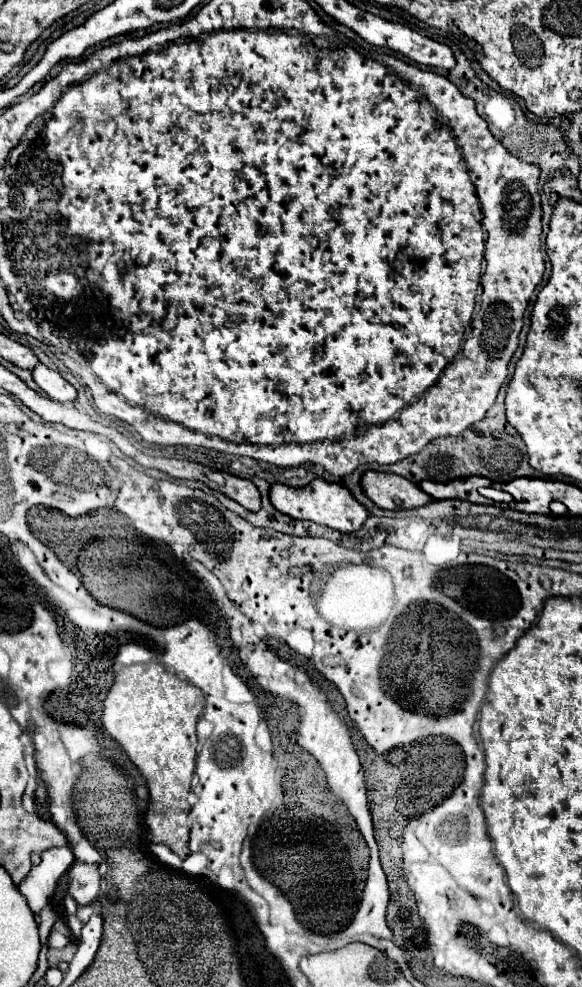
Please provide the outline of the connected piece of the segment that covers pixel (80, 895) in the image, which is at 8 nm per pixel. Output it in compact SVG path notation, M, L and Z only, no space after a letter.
M74 862L68 870L68 878L68 892L78 904L92 904L96 900L100 886L100 872L96 864Z

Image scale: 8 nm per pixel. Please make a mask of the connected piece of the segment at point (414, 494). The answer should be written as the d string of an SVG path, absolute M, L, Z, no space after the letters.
M368 470L362 476L364 494L382 510L410 510L434 502L418 484L388 472Z

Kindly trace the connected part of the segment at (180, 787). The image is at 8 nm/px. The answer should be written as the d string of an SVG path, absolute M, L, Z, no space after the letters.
M134 664L116 674L112 688L104 698L102 726L124 748L148 782L150 806L146 824L152 842L166 844L174 854L186 858L188 850L188 812L186 802L196 758L196 722L202 716L204 694L190 682L182 682L162 664Z

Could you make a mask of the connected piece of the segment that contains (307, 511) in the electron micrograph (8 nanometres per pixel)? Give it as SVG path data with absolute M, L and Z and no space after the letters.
M322 478L312 480L304 488L290 488L284 484L272 484L270 500L272 500L274 508L286 516L292 516L298 520L312 520L316 524L334 528L334 530L344 532L344 534L356 532L364 524L364 520L368 518L368 510L352 496L352 492L346 486L332 484L332 482L322 480Z

